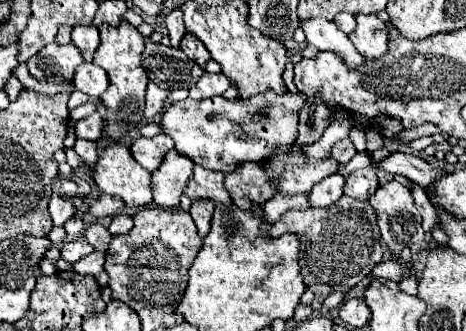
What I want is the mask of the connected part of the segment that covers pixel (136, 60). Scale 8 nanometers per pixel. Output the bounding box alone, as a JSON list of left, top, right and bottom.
[94,21,148,143]

